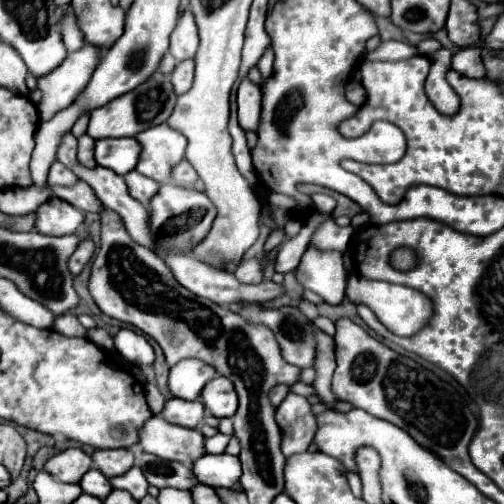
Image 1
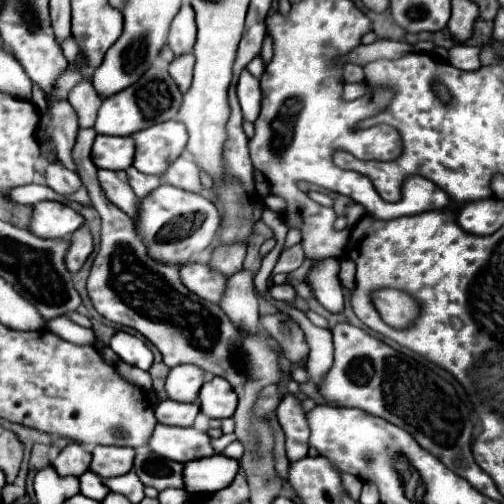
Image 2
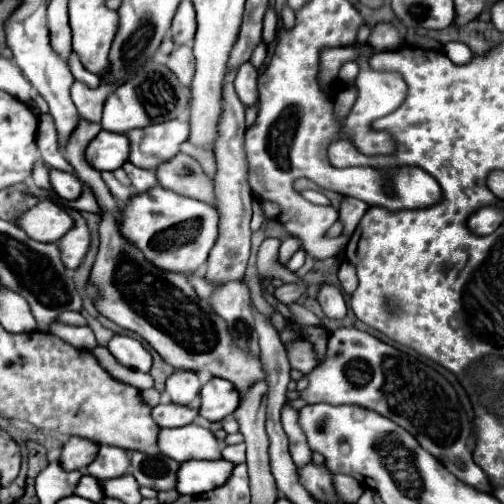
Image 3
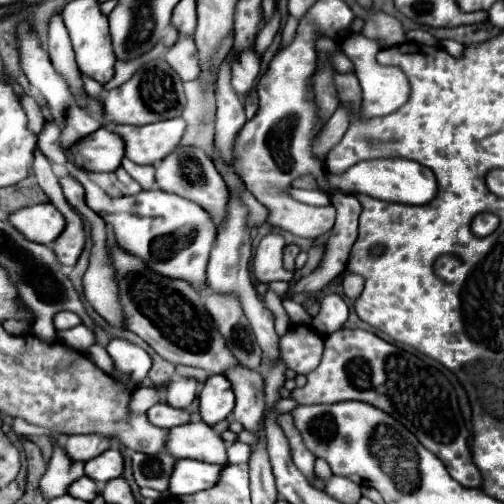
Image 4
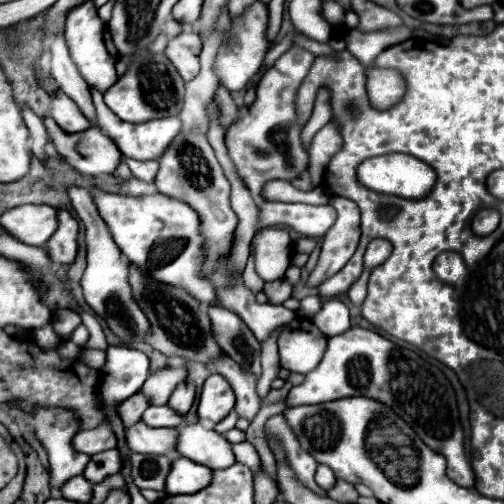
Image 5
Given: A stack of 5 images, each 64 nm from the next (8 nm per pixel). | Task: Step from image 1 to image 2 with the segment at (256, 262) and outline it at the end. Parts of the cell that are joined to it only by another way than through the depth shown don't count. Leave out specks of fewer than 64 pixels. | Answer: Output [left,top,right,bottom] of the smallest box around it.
[220,268,260,334]

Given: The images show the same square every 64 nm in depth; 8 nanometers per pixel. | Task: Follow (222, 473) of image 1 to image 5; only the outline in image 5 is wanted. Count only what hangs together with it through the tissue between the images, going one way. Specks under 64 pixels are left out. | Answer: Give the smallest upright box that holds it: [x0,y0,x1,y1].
[166,458,212,494]

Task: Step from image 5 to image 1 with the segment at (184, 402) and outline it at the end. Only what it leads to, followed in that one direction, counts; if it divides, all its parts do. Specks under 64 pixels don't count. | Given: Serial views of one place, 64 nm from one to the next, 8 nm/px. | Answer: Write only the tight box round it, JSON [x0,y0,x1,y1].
[170,358,218,400]

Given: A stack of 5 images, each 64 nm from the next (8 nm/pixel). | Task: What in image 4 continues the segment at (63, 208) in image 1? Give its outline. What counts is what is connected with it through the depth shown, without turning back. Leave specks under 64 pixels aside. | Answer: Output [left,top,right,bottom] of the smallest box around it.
[8,202,66,244]

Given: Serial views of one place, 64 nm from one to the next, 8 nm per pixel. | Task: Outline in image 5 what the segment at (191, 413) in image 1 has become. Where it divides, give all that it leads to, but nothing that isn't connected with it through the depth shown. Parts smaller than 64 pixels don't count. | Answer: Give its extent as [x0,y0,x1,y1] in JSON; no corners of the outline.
[142,406,184,428]

